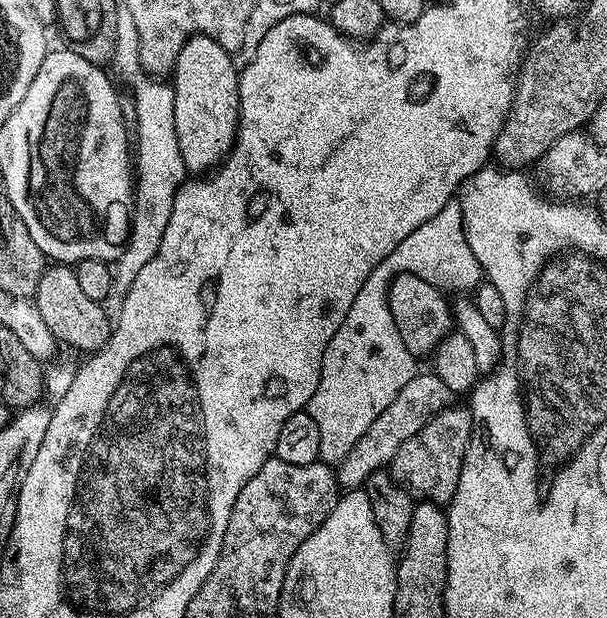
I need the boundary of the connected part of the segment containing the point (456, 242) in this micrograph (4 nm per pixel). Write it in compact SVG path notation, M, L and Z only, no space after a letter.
M461 200L444 203L437 215L432 215L428 223L420 223L420 227L364 279L364 287L360 287L352 311L348 311L344 323L340 323L340 331L332 335L332 343L328 343L324 351L320 383L312 395L308 412L316 419L316 427L320 427L320 458L331 467L337 466L348 451L356 447L360 435L376 423L380 411L400 395L404 383L416 372L416 358L404 347L404 339L400 339L396 319L392 319L388 307L390 284L401 273L416 275L443 291L473 291L483 284L482 268L464 235Z

